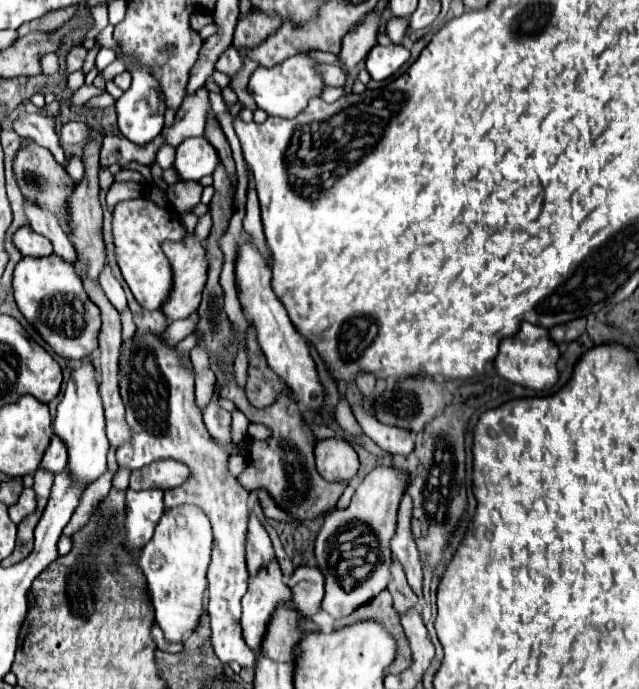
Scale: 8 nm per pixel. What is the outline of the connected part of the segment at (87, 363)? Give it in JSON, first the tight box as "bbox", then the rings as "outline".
{"bbox":[55,357,109,485],"outline":[[[83,357],[81,365],[71,369],[71,379],[67,381],[65,395],[61,403],[57,405],[55,415],[55,433],[65,441],[69,449],[69,471],[71,479],[89,485],[97,477],[101,477],[107,471],[107,449],[109,441],[105,435],[105,417],[103,417],[103,403],[99,395],[99,383],[97,383],[97,369],[93,363],[93,357]]]}

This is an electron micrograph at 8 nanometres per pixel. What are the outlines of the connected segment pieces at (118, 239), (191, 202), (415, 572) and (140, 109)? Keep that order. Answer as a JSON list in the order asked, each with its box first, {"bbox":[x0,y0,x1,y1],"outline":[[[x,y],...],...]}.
[{"bbox":[113,197,185,311],"outline":[[[137,197],[137,199],[121,201],[113,209],[115,257],[117,257],[117,263],[123,273],[125,283],[129,285],[137,303],[147,311],[161,309],[173,289],[171,265],[161,251],[161,243],[165,239],[179,241],[181,235],[185,235],[185,229],[179,221],[179,213],[171,207],[165,209],[143,197]]]},{"bbox":[167,181,201,213],"outline":[[[177,181],[167,187],[167,197],[179,213],[187,213],[201,201],[201,191],[199,181]]]},{"bbox":[391,495,423,599],"outline":[[[407,495],[401,499],[399,511],[397,511],[397,529],[391,539],[391,551],[393,551],[393,557],[397,557],[403,563],[407,581],[409,581],[413,593],[421,599],[423,597],[421,595],[423,573],[421,573],[419,551],[417,551],[417,545],[411,535],[411,499],[407,499]]]},{"bbox":[117,65,165,145],"outline":[[[131,65],[129,67],[133,75],[131,87],[123,93],[123,97],[117,101],[117,115],[119,115],[119,131],[123,137],[127,137],[135,145],[145,145],[153,141],[161,129],[163,129],[163,115],[165,115],[165,103],[163,103],[163,93],[159,91],[159,83],[151,75],[151,71]]]}]

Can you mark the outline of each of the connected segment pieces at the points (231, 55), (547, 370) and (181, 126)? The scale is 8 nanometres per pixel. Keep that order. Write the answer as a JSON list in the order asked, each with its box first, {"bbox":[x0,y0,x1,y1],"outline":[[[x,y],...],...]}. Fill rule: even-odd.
[{"bbox":[215,47,243,79],"outline":[[[229,47],[229,49],[219,57],[219,61],[217,61],[217,65],[215,65],[217,71],[229,75],[231,79],[241,71],[241,67],[243,67],[243,59],[239,57],[239,53],[237,53],[233,47]]]},{"bbox":[493,323,559,391],"outline":[[[523,323],[519,333],[503,339],[493,363],[495,363],[497,373],[501,377],[505,377],[507,381],[541,391],[541,389],[551,389],[557,383],[557,377],[559,377],[557,361],[559,361],[559,349],[549,339],[549,331],[545,327],[535,327],[531,323]]]},{"bbox":[163,87,209,147],"outline":[[[199,87],[195,93],[187,95],[175,115],[175,123],[169,129],[163,129],[167,143],[177,147],[187,137],[201,137],[205,131],[209,109],[209,91],[205,87]]]}]

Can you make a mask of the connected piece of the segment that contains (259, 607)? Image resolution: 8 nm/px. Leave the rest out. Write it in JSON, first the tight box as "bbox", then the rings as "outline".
{"bbox":[243,559,291,651],"outline":[[[277,559],[267,567],[261,567],[257,575],[249,575],[249,587],[243,595],[243,637],[253,651],[259,651],[271,613],[279,601],[289,601],[291,589],[283,583],[283,575]]]}

